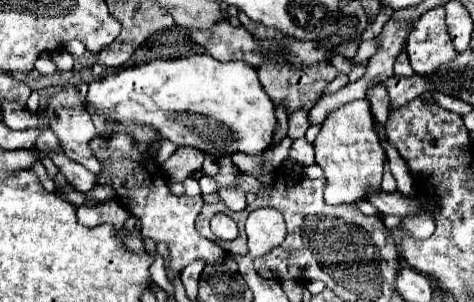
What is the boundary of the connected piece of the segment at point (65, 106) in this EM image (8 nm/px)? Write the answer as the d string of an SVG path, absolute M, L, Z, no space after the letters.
M70 86L70 88L60 90L58 94L54 94L54 96L50 98L46 116L48 116L48 126L54 130L54 134L58 136L58 140L60 140L60 144L62 144L62 148L64 148L64 154L66 154L70 160L86 166L90 172L100 174L100 172L104 170L104 164L94 156L94 152L92 152L92 148L90 148L90 140L94 138L96 128L94 128L94 124L92 124L92 118L90 118L90 114L88 114L88 110L86 110L86 108L82 106L82 102L80 102L78 90L76 90L74 86Z

